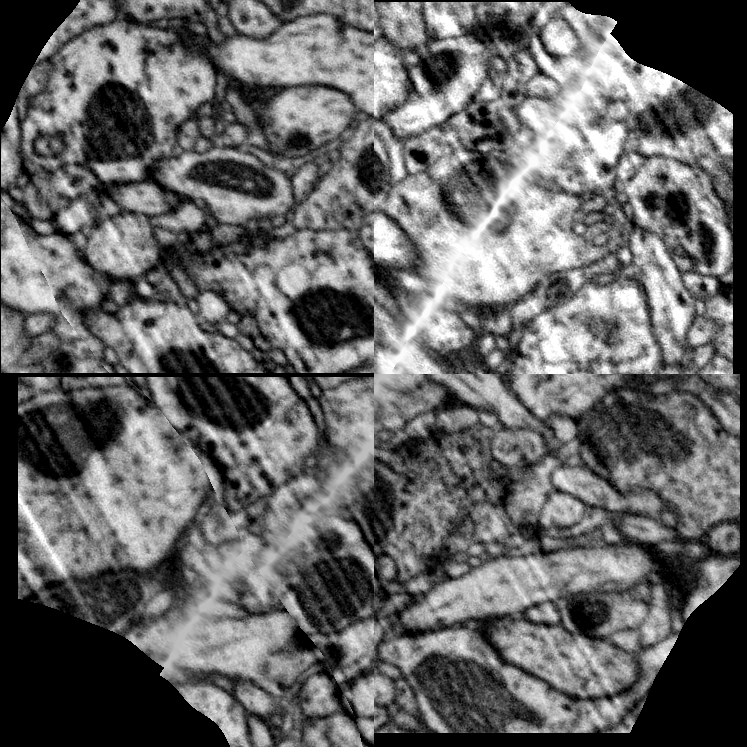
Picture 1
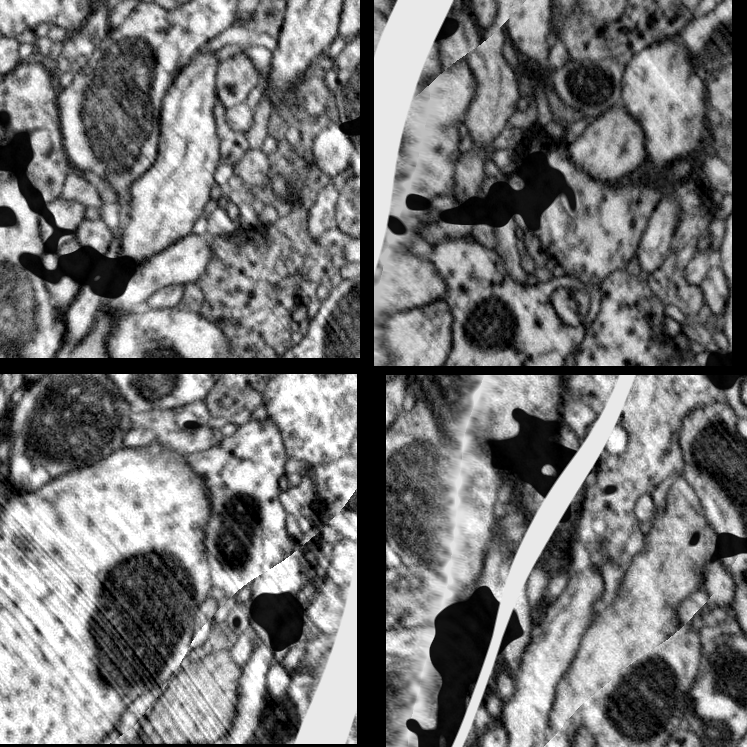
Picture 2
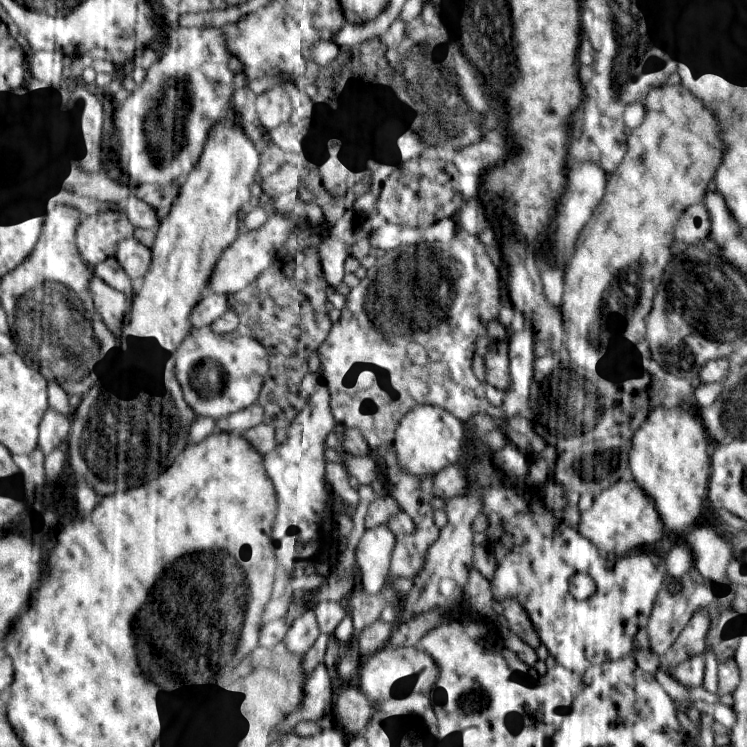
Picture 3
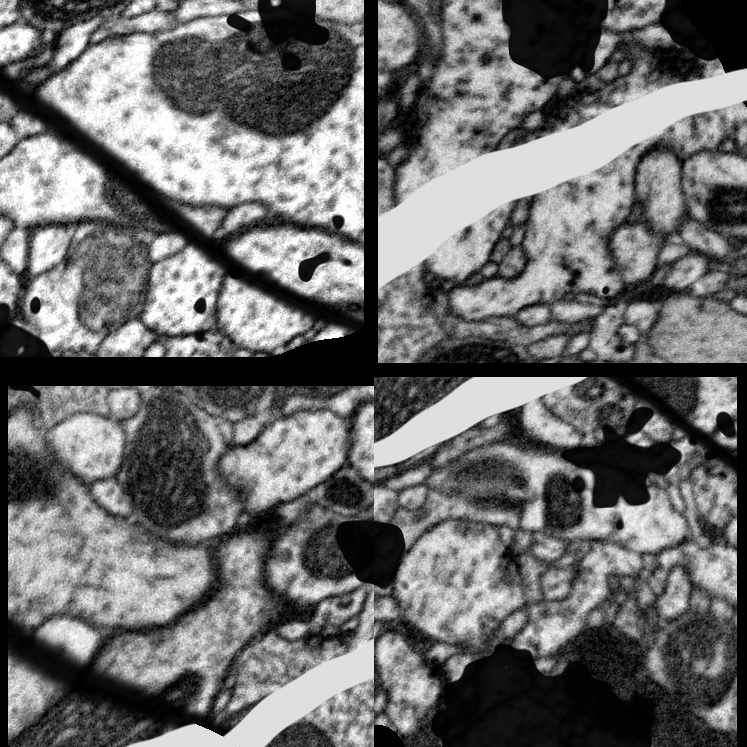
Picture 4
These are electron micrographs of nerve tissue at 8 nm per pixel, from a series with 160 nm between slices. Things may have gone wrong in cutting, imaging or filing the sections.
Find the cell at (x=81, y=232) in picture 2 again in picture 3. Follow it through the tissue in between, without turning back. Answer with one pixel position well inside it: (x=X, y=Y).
(x=135, y=259)

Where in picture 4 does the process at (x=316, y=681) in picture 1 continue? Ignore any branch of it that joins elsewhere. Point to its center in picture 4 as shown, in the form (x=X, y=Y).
(x=49, y=245)

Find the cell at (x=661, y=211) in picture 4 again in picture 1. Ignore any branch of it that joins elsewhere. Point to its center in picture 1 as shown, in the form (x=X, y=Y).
(x=124, y=246)

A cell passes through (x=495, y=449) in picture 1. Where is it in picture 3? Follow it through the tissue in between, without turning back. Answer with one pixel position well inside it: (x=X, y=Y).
(x=419, y=193)

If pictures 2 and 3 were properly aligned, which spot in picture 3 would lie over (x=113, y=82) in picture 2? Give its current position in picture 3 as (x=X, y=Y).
(x=153, y=97)

